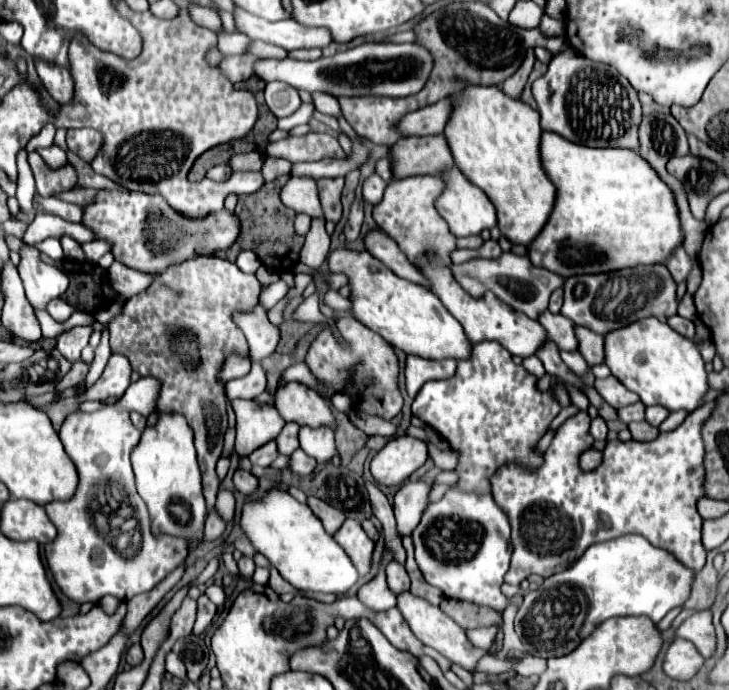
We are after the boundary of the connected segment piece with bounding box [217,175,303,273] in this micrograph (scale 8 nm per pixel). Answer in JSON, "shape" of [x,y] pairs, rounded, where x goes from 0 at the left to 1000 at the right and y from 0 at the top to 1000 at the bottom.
{"shape":[[[390,254],[379,262],[365,265],[355,277],[343,283],[328,283],[325,294],[325,312],[331,317],[331,341],[325,346],[325,352],[311,364],[311,367],[298,367],[306,375],[317,375],[322,378],[322,372],[342,361],[347,364],[361,384],[380,390],[383,396],[388,393],[399,393],[402,381],[410,375],[410,364],[413,364],[413,343],[405,338],[402,332],[402,317],[405,317],[405,306],[394,303],[384,290],[384,274],[396,261],[398,254]]]}

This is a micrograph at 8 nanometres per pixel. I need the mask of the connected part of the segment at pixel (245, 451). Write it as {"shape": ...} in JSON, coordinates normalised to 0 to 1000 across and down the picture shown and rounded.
{"shape":[[[320,578],[317,590],[325,601],[322,657],[333,662],[347,657],[366,639],[377,636],[391,616],[374,587],[355,587],[350,581]]]}

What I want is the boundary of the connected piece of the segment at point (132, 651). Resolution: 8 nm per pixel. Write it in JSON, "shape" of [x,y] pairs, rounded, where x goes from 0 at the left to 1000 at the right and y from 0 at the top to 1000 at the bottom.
{"shape":[[[182,932],[182,935],[174,938],[171,955],[174,955],[174,961],[177,961],[180,967],[182,967],[182,964],[191,964],[191,961],[193,961],[193,952],[196,952],[196,941],[193,941],[191,932]]]}

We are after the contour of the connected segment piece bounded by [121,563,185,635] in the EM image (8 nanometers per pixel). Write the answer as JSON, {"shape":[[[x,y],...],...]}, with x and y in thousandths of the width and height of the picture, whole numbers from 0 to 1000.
{"shape":[[[248,816],[246,822],[240,822],[218,848],[213,848],[204,859],[191,859],[185,862],[182,868],[177,868],[171,877],[174,877],[174,888],[166,900],[166,912],[174,914],[174,920],[180,920],[193,903],[196,897],[213,883],[213,877],[229,862],[229,857],[235,857],[237,848],[246,845],[248,833],[254,828],[254,816]]]}

